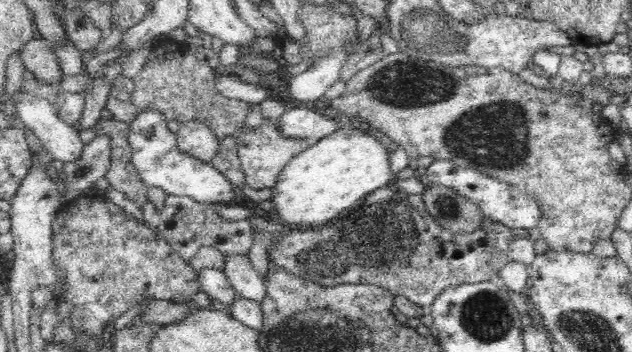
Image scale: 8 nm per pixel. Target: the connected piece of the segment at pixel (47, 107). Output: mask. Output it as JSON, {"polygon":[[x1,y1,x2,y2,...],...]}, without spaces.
{"polygon":[[16,92,18,117,39,138,51,158,63,163,77,161,84,151,80,133,58,117,52,101]]}

